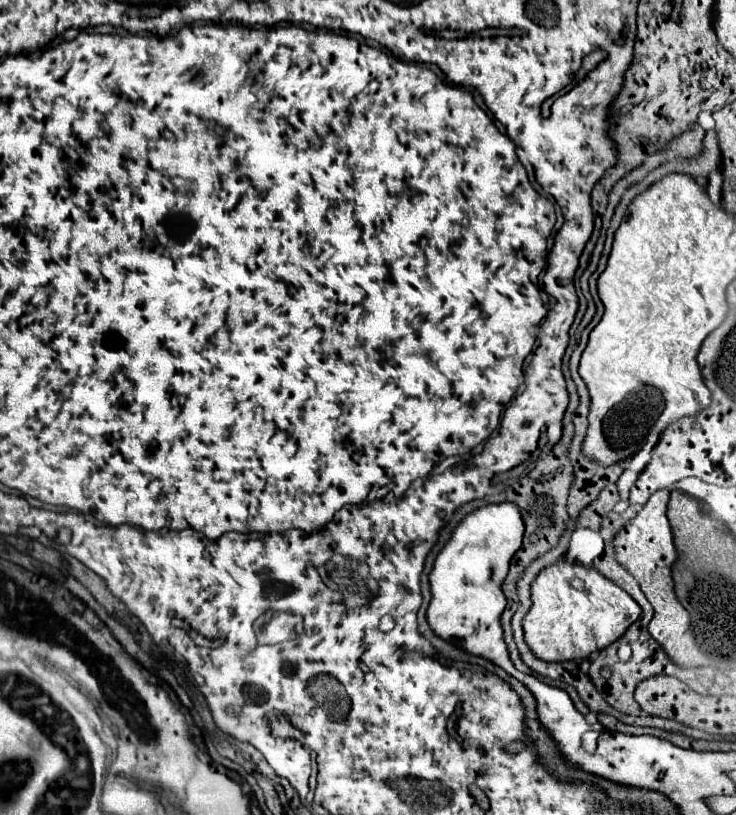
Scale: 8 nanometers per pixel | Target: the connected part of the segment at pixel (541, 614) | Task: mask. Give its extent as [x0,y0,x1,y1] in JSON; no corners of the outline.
[523,559,641,663]

